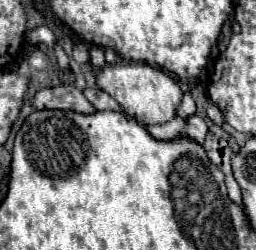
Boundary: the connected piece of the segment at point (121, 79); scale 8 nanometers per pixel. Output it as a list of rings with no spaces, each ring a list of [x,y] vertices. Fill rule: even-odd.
[[[146,63],[106,65],[104,69],[98,71],[96,85],[102,91],[106,91],[110,97],[114,97],[128,115],[132,115],[134,119],[138,119],[144,125],[160,125],[160,123],[170,121],[174,117],[174,111],[182,97],[178,83],[168,73],[154,69]]]

